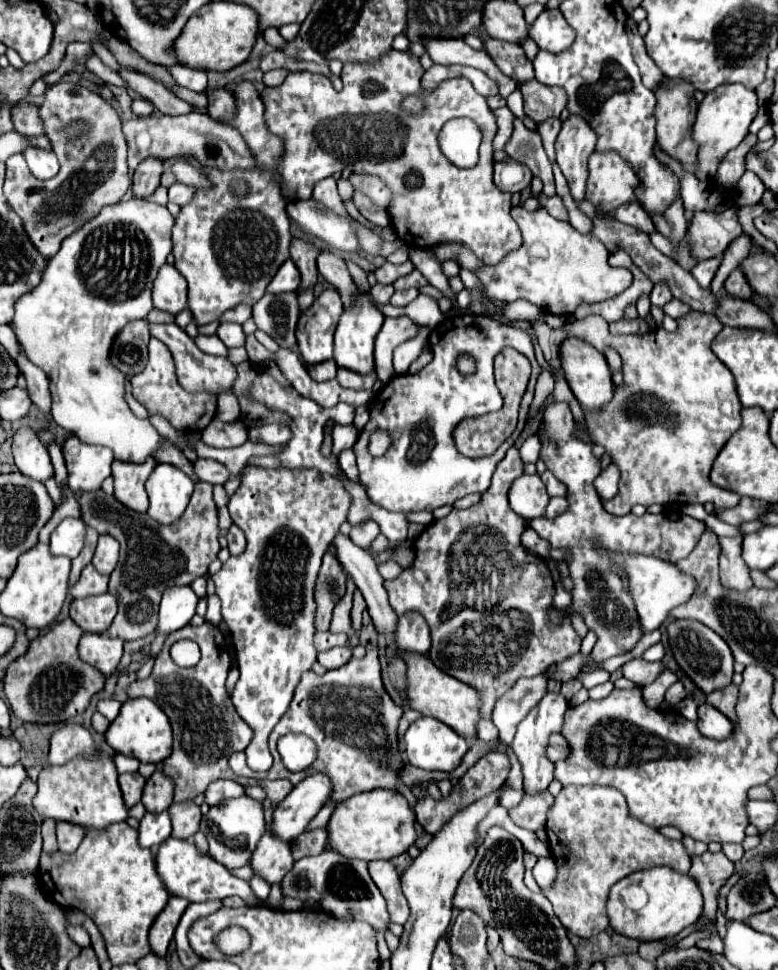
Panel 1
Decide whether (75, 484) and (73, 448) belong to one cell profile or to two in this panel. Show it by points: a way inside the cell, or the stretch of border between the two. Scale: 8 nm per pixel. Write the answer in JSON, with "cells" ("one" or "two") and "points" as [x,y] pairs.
{"cells":"one","points":[[76,482],[76,459]]}

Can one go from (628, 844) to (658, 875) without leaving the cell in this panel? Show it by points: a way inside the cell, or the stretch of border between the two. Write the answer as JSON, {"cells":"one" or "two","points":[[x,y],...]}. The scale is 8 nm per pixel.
{"cells":"two","points":[[608,902],[611,888],[621,878],[633,872],[646,870],[653,866],[668,866],[673,868],[673,870],[677,870],[677,872],[688,873]]}

